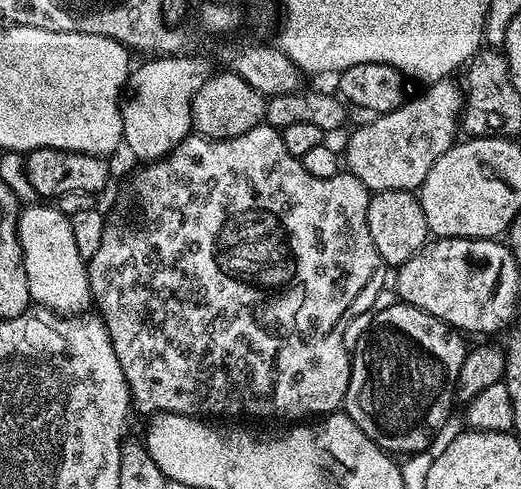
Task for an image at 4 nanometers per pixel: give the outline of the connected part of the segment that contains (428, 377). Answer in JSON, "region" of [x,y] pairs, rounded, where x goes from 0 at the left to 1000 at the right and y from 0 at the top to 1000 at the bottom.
{"region":[[[762,620],[741,624],[718,640],[714,661],[702,671],[685,706],[676,714],[672,742],[672,789],[664,802],[664,820],[670,822],[668,843],[674,853],[693,855],[695,828],[710,836],[710,845],[741,877],[708,879],[710,896],[731,918],[750,930],[789,930],[808,926],[827,916],[831,877],[841,877],[864,853],[864,826],[873,826],[875,798],[883,751],[891,742],[898,720],[889,683],[862,667],[841,648],[821,644],[814,634],[795,624]]]}

